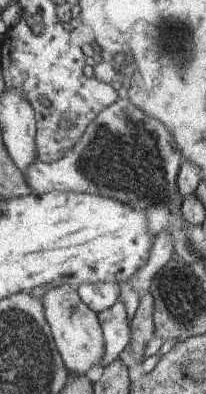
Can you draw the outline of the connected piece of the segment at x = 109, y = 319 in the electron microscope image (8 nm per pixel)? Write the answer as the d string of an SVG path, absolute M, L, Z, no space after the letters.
M117 301L111 308L98 313L106 338L106 353L102 362L104 368L115 362L132 343L132 323L129 324L127 308Z

